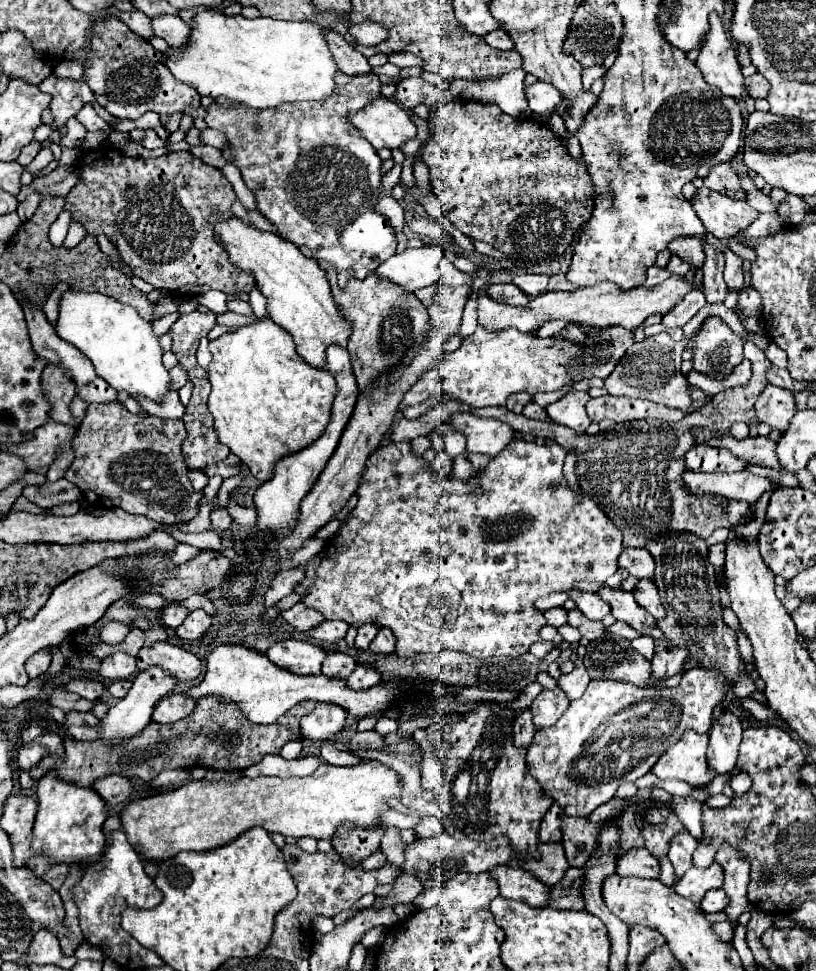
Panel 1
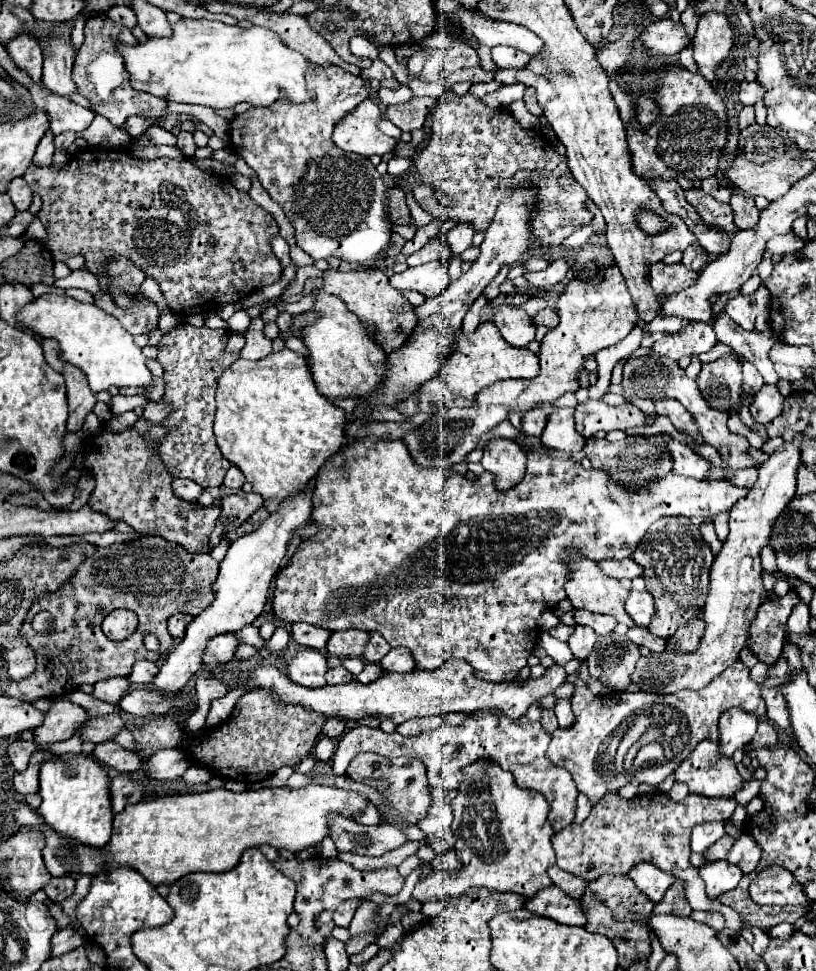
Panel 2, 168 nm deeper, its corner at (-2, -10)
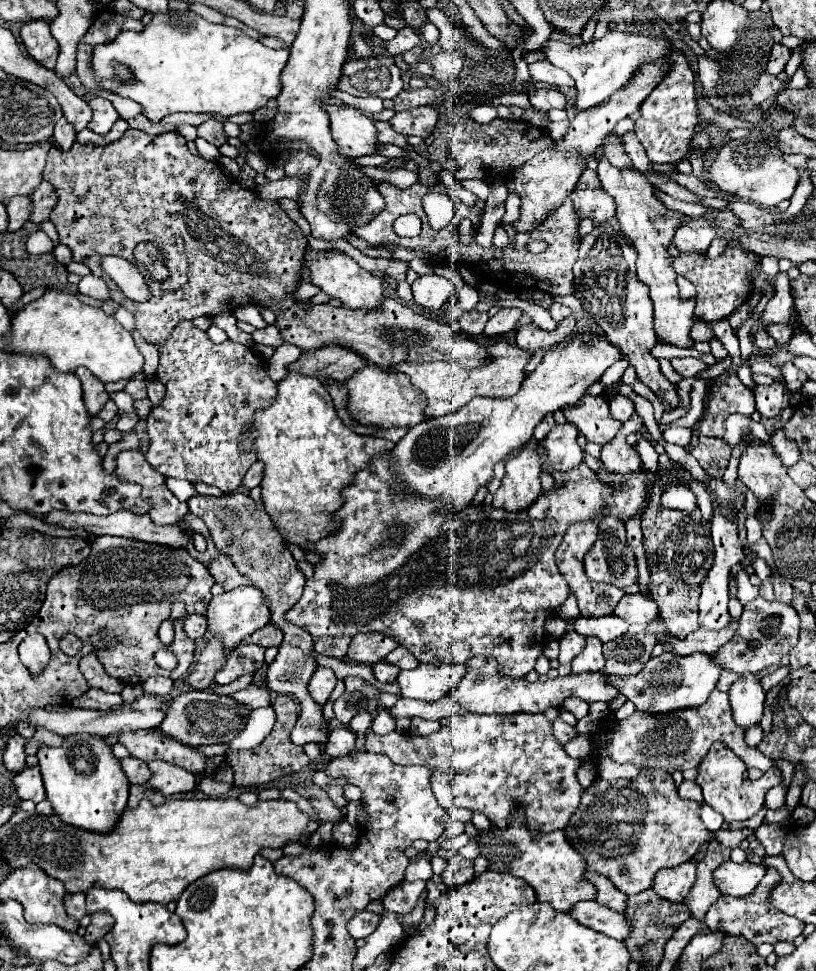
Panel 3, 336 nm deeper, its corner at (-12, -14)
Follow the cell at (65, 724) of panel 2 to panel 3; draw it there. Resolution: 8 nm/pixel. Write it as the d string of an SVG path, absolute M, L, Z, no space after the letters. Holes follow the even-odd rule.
M37 728L37 732L33 734L33 738L27 742L25 752L27 752L27 754L35 754L41 746L59 746L59 744L63 744L63 742L65 742L65 738L53 734L53 732L45 730L45 728Z

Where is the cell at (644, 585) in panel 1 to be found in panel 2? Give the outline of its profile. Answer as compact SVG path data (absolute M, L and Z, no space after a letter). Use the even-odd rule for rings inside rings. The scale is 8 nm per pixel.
M631 590L629 596L625 598L625 604L623 604L623 606L625 606L625 612L631 616L631 620L633 620L637 626L649 626L651 616L653 616L653 612L655 612L651 594Z

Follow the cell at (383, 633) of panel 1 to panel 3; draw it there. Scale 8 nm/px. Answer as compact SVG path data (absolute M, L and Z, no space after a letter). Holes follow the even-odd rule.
M419 664L413 670L401 670L397 684L401 696L413 700L439 700L449 694L465 674L465 666L453 664Z

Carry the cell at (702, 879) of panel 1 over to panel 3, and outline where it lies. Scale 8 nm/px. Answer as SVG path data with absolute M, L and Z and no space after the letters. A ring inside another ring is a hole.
M725 862L713 872L713 880L719 892L723 896L735 896L735 898L751 894L763 876L765 876L765 866L751 862L743 864Z

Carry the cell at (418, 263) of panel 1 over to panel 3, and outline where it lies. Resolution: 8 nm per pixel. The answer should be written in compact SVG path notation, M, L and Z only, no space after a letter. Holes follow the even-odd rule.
M439 274L419 276L413 284L413 300L425 308L441 308L454 293L454 285Z

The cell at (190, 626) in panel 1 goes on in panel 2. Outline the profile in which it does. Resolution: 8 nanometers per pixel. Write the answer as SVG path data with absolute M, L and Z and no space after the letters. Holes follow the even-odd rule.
M235 634L215 636L215 638L209 642L209 646L207 646L205 654L203 654L203 656L205 656L205 658L203 658L205 666L215 668L215 666L221 666L221 664L229 662L229 660L235 656L237 646L239 646L239 640L237 640Z

